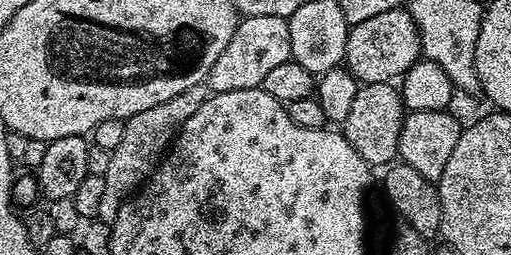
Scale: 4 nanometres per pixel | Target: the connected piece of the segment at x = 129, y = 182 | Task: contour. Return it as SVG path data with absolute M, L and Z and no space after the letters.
M203 83L193 85L193 89L185 89L185 93L177 93L177 97L169 97L169 101L161 101L161 105L153 105L153 109L141 109L141 113L133 113L133 117L125 120L125 134L121 137L117 149L111 152L109 169L104 173L105 194L101 196L101 209L98 218L111 224L117 217L121 205L131 198L148 179L152 171L159 166L164 155L167 154L175 136L180 129L205 105L208 88Z

